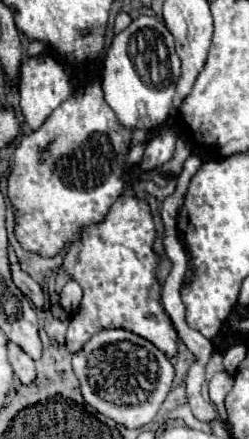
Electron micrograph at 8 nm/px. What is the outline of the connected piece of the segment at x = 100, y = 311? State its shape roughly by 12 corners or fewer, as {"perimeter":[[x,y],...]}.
{"perimeter":[[121,195],[65,249],[75,353],[103,329],[169,359],[149,201]]}

